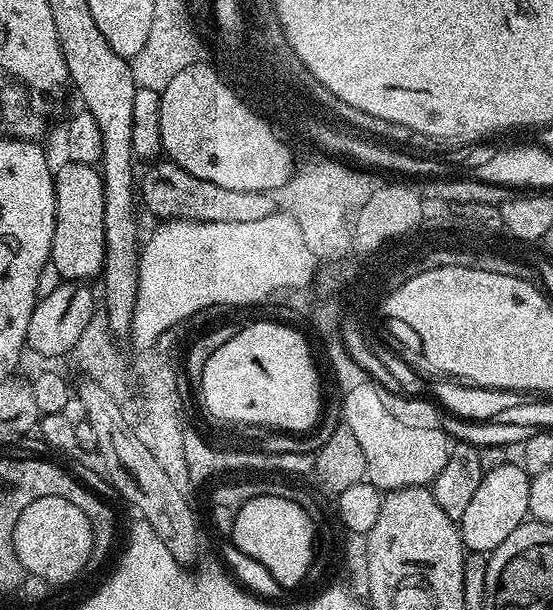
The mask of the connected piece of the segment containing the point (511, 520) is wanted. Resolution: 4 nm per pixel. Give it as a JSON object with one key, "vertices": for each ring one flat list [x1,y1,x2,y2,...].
{"vertices":[[518,462,499,463,495,468,484,470,481,485,477,493,469,500,465,513,457,520,459,536,463,538,464,548,468,552,495,551,513,529,517,529,529,515,529,489,532,476,523,470]]}

